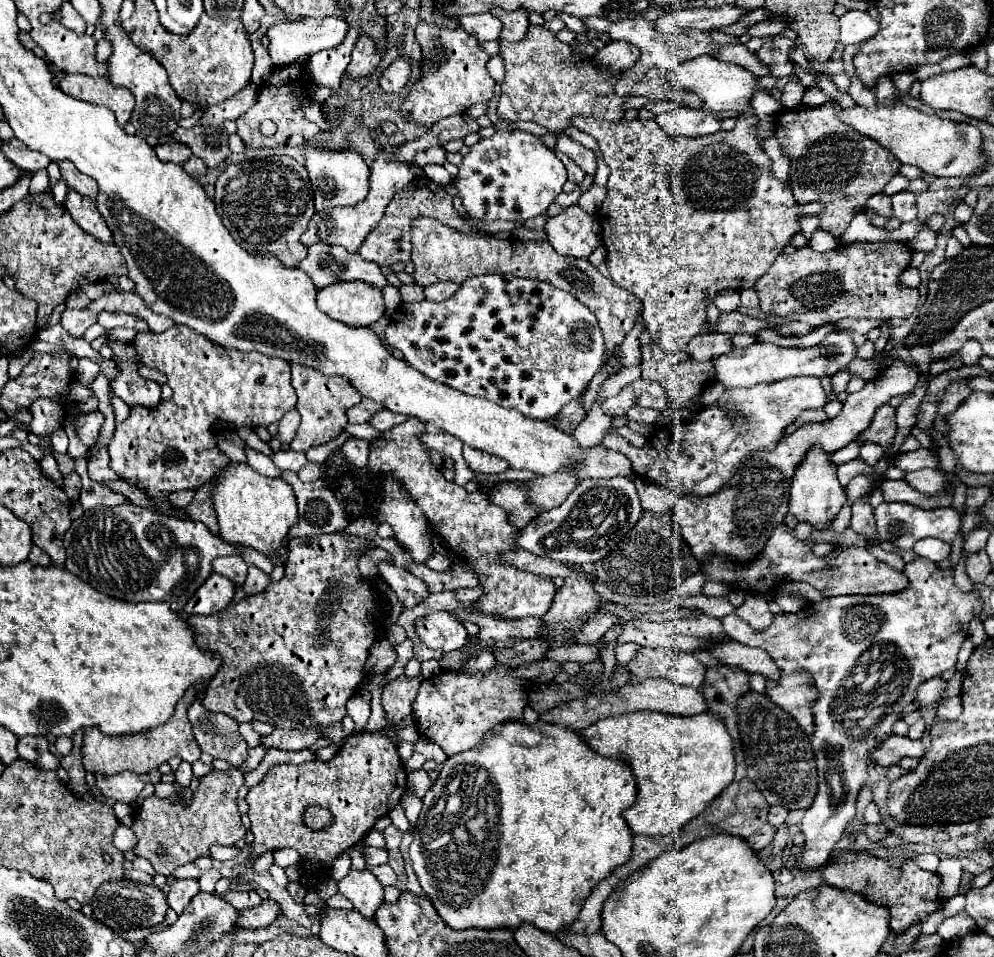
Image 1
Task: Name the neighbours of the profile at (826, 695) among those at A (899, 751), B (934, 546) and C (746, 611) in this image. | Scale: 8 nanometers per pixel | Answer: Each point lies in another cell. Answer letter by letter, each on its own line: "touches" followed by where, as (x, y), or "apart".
A: touches (877, 746)
B: touches (928, 559)
C: touches (751, 626)

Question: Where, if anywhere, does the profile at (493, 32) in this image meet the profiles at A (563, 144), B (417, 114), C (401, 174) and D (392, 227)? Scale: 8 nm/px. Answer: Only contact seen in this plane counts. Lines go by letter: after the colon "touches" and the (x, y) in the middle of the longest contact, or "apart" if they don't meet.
A: apart
B: touches (470, 33)
C: apart
D: apart

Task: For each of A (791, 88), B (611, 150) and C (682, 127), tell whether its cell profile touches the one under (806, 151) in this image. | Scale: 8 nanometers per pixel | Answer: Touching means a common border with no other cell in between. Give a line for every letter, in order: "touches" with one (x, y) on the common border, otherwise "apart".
A: touches (792, 108)
B: touches (822, 204)
C: apart

